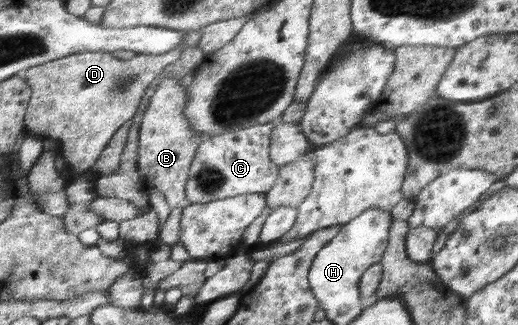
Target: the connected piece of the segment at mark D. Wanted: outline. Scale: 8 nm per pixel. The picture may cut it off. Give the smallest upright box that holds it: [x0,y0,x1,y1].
[26,46,183,177]

